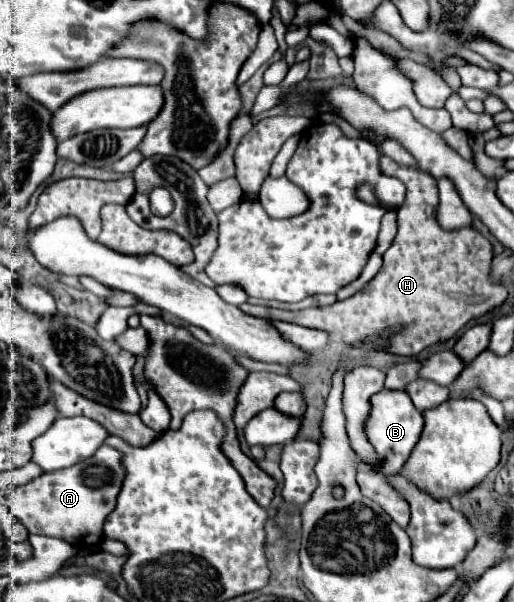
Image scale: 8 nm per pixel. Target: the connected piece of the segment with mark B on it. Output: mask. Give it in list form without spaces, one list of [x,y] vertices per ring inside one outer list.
[[[384,389],[378,395],[374,395],[370,419],[366,421],[366,433],[368,433],[370,443],[378,451],[378,455],[382,455],[382,459],[384,459],[384,465],[382,465],[382,471],[380,473],[394,475],[394,473],[400,471],[400,467],[410,457],[414,445],[418,443],[420,433],[422,433],[422,427],[424,427],[424,417],[412,405],[412,401],[410,401],[410,397],[408,397],[406,391],[390,391],[390,389]]]

